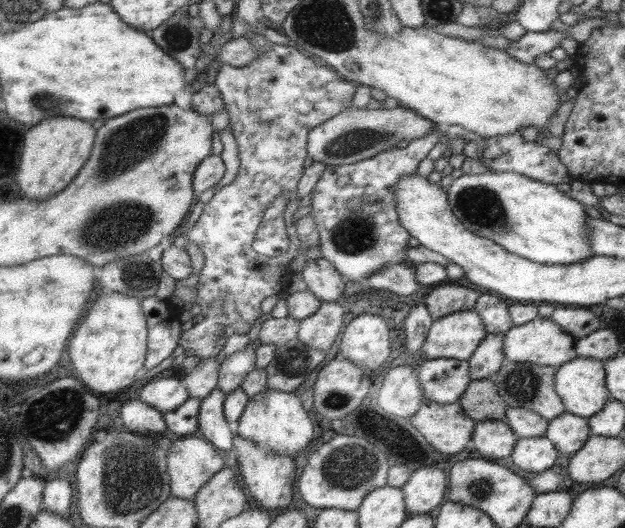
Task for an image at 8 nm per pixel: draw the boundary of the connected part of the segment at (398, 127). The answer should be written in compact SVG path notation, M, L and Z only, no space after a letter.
M400 104L392 109L351 107L312 128L308 132L306 149L309 158L317 162L335 166L353 164L373 157L391 146L397 146L403 139L412 141L414 138L425 136L434 125L431 120Z

